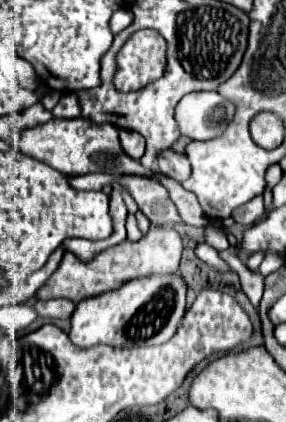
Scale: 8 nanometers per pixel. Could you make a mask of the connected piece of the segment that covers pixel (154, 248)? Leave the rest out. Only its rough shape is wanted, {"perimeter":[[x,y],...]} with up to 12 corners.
{"perimeter":[[149,227],[81,261],[65,251],[37,299],[81,299],[177,273],[181,237]]}

